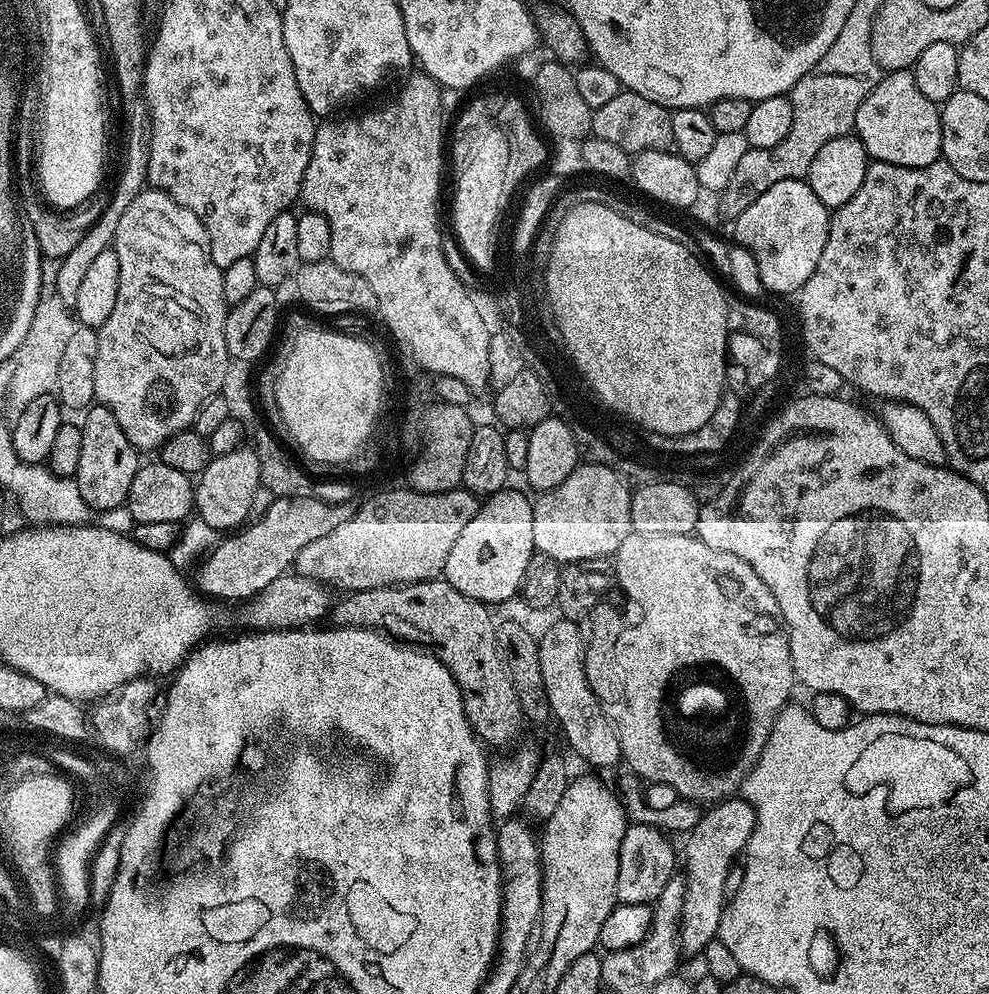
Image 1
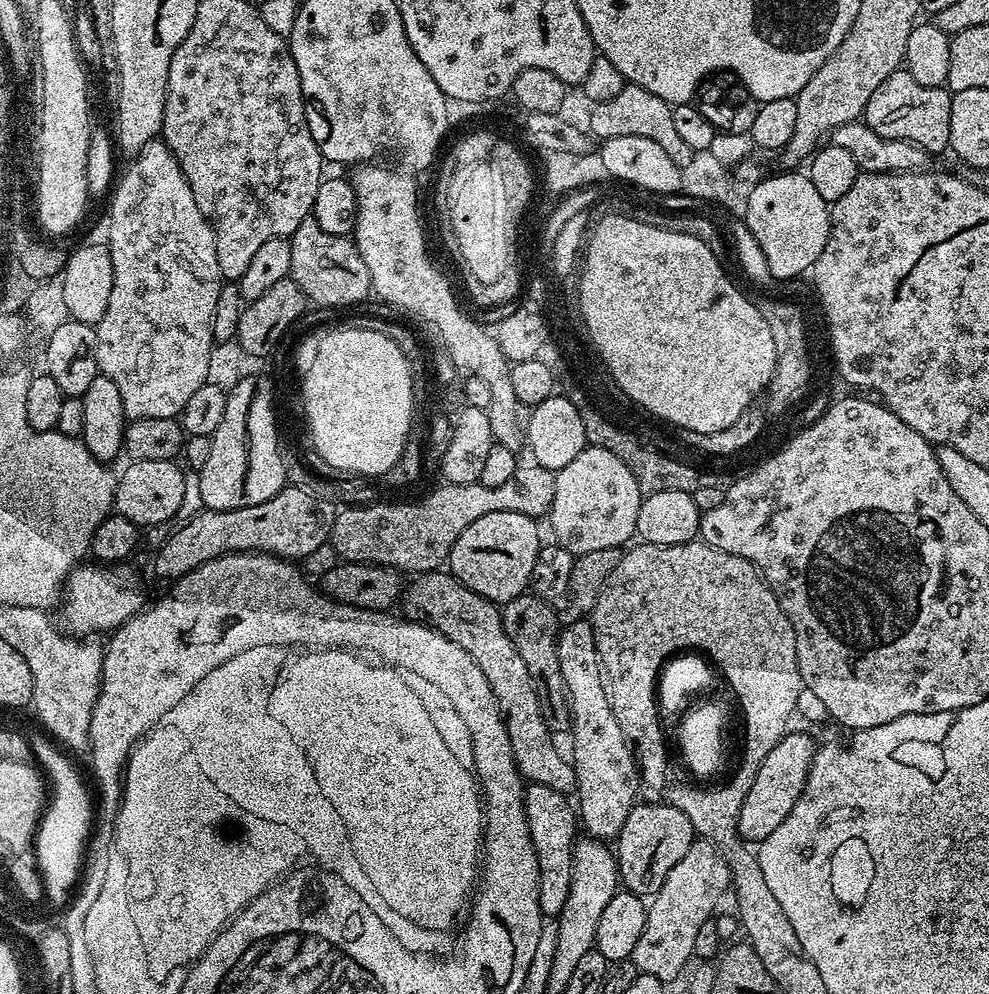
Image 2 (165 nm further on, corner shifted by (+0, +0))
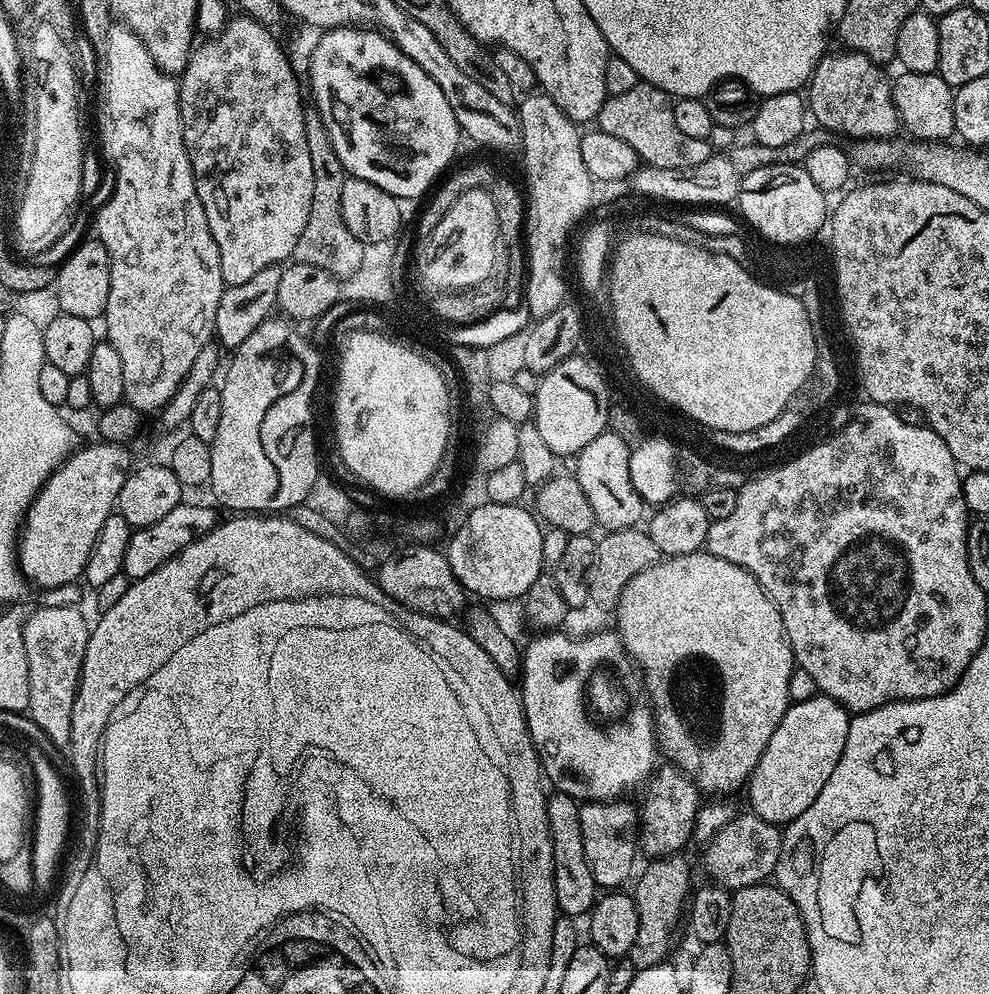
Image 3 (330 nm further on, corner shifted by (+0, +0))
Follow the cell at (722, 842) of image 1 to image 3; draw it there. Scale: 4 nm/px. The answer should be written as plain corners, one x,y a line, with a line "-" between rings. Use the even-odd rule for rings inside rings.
817,694
789,703
778,730
758,758
746,785
747,807
758,818
777,826
787,826
802,810
810,810
810,802
822,794
822,786
834,774
838,758
846,746
850,713
834,698

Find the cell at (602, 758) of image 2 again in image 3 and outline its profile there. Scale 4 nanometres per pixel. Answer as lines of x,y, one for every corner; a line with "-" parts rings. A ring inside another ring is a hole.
621,798
580,804
582,846
586,850
586,862
590,862
590,874
594,874
597,889
616,890
624,886
628,879
633,879
636,852
638,856
638,812
628,802

